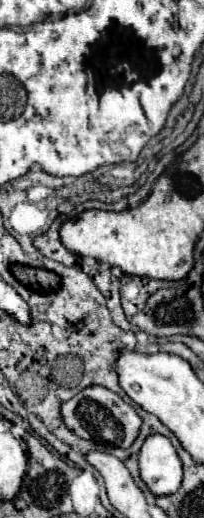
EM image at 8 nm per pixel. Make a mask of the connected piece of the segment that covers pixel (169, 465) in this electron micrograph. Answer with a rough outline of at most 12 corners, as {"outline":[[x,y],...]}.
{"outline":[[149,436],[139,454],[141,480],[153,496],[171,496],[183,480],[177,450]]}

